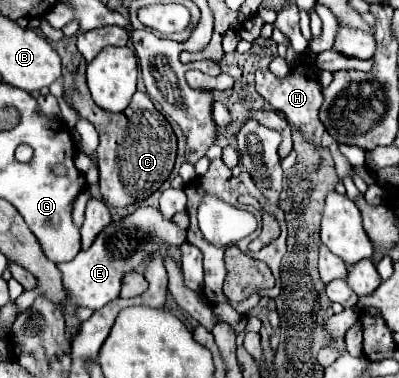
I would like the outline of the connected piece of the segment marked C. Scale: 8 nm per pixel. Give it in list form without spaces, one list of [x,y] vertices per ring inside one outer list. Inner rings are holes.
[[[77,76],[77,88],[73,94],[69,94],[69,100],[77,108],[77,112],[85,116],[99,132],[99,148],[97,148],[99,188],[103,200],[109,206],[123,208],[139,200],[145,200],[169,178],[175,162],[177,140],[171,130],[171,124],[153,106],[153,102],[147,98],[145,92],[135,92],[127,110],[113,114],[99,108],[93,102],[85,78]]]

